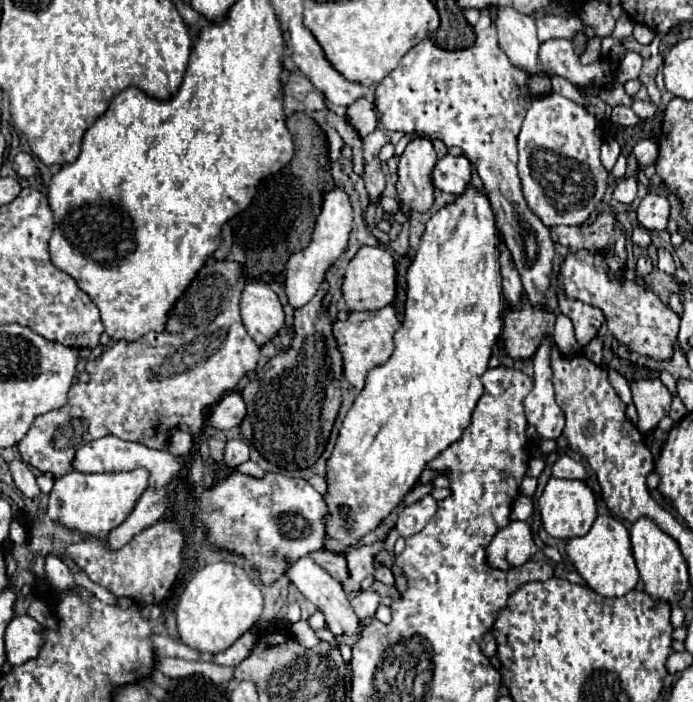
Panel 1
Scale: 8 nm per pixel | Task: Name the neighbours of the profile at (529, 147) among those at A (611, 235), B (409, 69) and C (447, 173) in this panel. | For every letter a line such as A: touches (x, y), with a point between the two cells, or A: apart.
A: touches (566, 225)
B: touches (518, 175)
C: apart

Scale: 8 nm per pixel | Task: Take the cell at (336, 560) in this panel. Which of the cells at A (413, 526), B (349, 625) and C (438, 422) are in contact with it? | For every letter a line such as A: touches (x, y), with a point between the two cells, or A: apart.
A: apart
B: touches (324, 569)
C: touches (333, 550)

